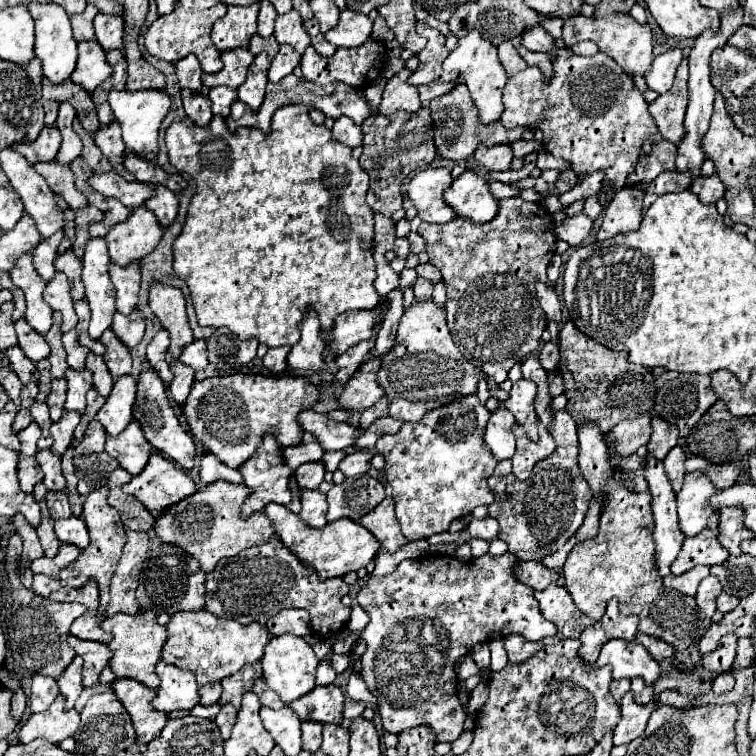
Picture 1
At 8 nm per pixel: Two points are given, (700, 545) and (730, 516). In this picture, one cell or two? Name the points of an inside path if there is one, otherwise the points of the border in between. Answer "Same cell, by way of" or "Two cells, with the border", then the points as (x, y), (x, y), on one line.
Two cells, with the border (718, 511), (720, 514), (719, 540), (722, 544), (722, 547), (724, 547), (724, 549), (727, 549), (727, 552), (731, 556)

